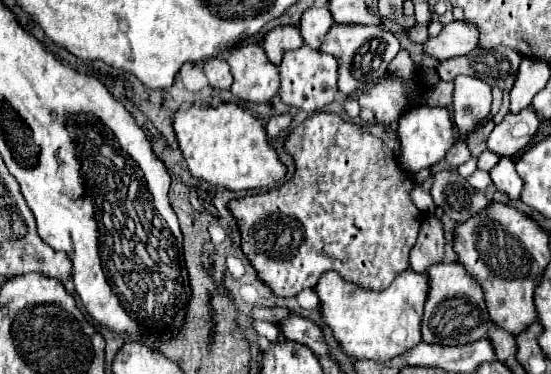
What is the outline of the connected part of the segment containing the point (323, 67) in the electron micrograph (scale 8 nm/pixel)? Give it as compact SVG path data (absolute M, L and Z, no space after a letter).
M306 46L294 52L286 52L280 64L280 98L284 104L306 112L320 112L336 100L336 94L338 94L338 62L334 56Z

